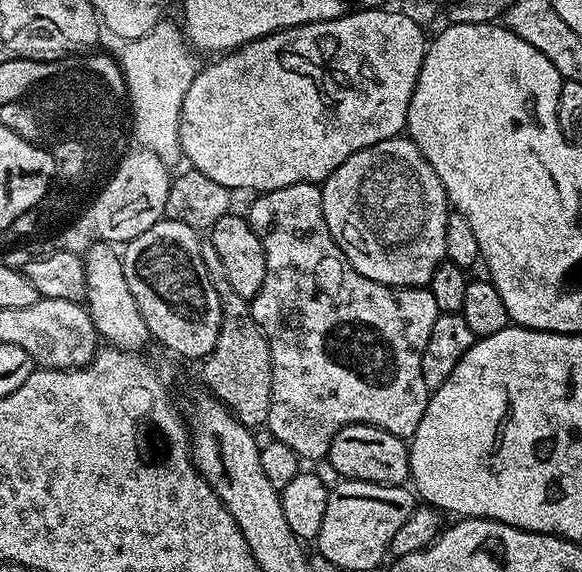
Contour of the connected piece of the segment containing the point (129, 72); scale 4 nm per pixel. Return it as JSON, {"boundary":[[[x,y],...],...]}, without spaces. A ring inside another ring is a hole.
{"boundary":[[[161,22],[142,38],[127,41],[122,47],[120,65],[128,87],[132,134],[141,147],[150,149],[164,164],[180,162],[181,110],[186,90],[198,71],[197,53],[190,47],[179,23]]]}

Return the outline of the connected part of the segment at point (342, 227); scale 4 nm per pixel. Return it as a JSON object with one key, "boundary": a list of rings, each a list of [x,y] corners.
{"boundary":[[[403,135],[383,140],[366,150],[358,150],[338,170],[331,172],[320,188],[322,214],[334,242],[346,254],[350,266],[366,278],[387,288],[423,288],[428,285],[434,270],[446,260],[446,218],[450,211],[448,195],[444,193],[438,174],[426,162],[422,150]]]}

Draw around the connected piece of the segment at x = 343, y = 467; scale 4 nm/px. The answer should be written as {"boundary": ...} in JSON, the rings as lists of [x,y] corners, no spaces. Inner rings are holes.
{"boundary":[[[348,424],[332,436],[326,459],[346,480],[361,480],[371,484],[404,486],[410,480],[409,445],[405,437],[395,436],[372,424]]]}

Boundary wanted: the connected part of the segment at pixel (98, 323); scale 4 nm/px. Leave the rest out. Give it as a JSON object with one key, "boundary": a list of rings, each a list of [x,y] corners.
{"boundary":[[[93,242],[89,245],[86,252],[83,253],[84,269],[86,270],[86,307],[90,318],[94,322],[97,333],[104,336],[109,345],[114,348],[122,348],[125,352],[135,352],[143,349],[144,343],[149,343],[148,327],[146,318],[142,318],[142,310],[138,310],[138,302],[134,302],[134,294],[130,294],[130,286],[126,286],[126,274],[121,257],[117,249],[107,242]]]}

